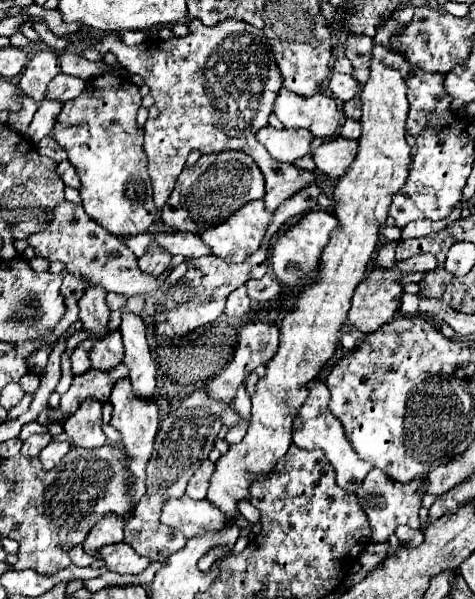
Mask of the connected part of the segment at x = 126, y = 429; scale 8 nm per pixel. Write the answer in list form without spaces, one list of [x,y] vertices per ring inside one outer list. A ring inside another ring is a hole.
[[[120,378],[110,394],[110,404],[114,406],[112,412],[112,420],[110,424],[122,434],[122,444],[124,444],[124,452],[128,454],[128,462],[126,468],[132,474],[132,486],[130,486],[130,498],[136,504],[144,492],[146,492],[146,462],[150,460],[152,454],[152,444],[154,444],[154,436],[158,432],[158,404],[154,400],[142,398],[134,392],[130,378]]]

